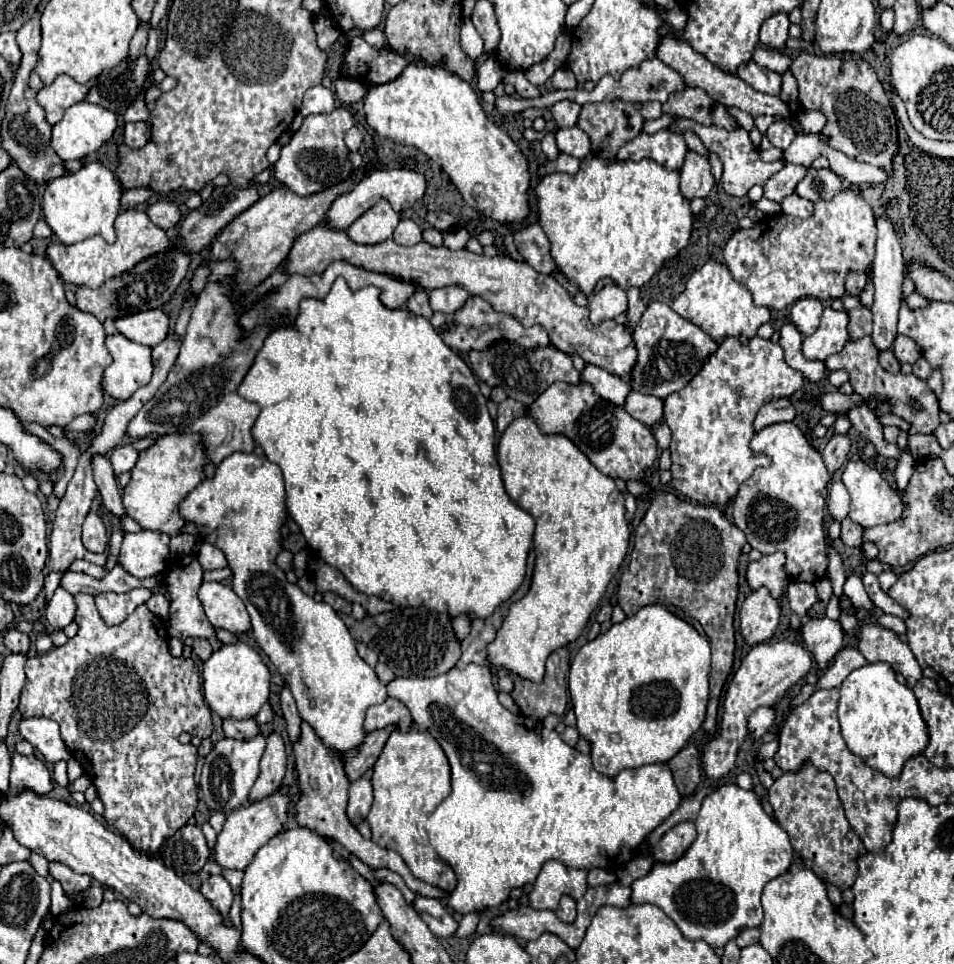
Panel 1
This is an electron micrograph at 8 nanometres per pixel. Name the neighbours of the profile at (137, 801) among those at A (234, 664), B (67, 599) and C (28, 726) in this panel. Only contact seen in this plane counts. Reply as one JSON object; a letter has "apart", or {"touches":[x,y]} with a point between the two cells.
{"A":{"touches":[202,693]},"B":{"touches":[75,607]},"C":{"touches":[59,729]}}

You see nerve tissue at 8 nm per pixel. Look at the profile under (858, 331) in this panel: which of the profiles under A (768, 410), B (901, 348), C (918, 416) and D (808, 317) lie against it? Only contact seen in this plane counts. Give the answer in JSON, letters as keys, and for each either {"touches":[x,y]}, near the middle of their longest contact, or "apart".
{"A":"apart","B":"apart","C":{"touches":[859,338]},"D":"apart"}

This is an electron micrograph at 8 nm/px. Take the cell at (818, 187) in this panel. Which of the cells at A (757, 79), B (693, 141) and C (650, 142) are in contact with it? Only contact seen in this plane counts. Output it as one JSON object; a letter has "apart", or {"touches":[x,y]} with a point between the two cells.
{"A":"apart","B":"apart","C":"apart"}

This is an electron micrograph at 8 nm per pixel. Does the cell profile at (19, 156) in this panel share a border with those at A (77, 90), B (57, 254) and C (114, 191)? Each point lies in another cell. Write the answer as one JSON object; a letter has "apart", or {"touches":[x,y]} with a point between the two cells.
{"A":{"touches":[43,109]},"B":"apart","C":{"touches":[55,178]}}

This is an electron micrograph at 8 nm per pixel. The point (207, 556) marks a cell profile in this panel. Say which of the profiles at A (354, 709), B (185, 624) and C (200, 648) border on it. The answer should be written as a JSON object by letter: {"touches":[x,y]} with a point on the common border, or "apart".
{"A":{"touches":[217,548]},"B":{"touches":[199,562]},"C":"apart"}

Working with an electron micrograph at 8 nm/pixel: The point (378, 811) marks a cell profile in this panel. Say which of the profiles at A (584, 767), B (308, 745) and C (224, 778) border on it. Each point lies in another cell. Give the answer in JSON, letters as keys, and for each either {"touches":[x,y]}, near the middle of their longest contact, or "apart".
{"A":{"touches":[438,805]},"B":{"touches":[408,867]},"C":"apart"}

